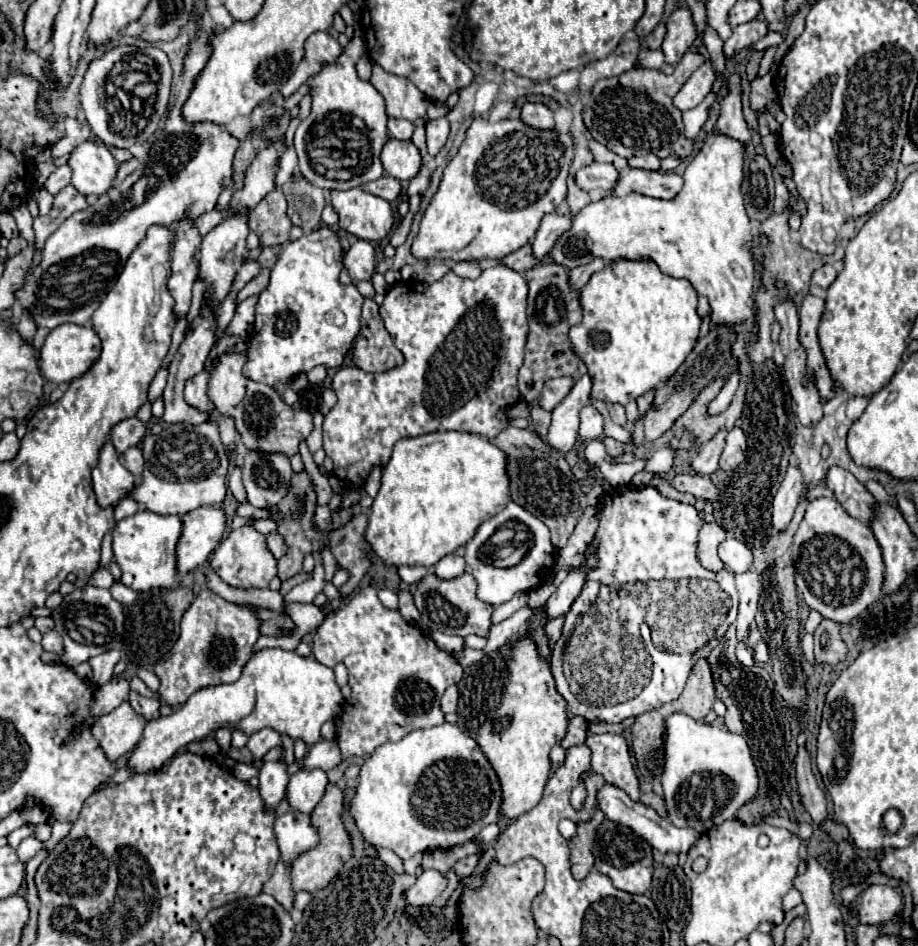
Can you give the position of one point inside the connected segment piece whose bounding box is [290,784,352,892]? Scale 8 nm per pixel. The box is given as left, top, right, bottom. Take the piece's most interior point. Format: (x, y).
(313, 869)

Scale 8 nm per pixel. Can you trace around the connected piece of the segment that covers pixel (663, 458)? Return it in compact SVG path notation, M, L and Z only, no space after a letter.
M658 448L650 456L650 460L646 464L646 470L650 470L650 472L668 472L668 470L672 470L672 462L674 462L674 452L670 448Z

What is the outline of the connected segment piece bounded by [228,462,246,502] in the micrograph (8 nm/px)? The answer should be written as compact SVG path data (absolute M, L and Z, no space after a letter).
M232 462L232 470L228 474L228 486L230 486L230 490L232 490L232 494L234 494L234 498L238 502L246 502L244 488L242 488L242 480L240 480L240 468L234 462Z

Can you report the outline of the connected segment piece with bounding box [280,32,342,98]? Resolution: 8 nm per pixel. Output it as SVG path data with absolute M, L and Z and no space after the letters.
M314 32L312 36L308 36L308 40L304 42L304 58L296 66L294 74L286 80L280 94L286 98L292 92L296 92L308 80L308 76L312 76L312 72L316 72L316 68L320 68L320 64L324 64L324 60L336 60L336 56L340 52L342 52L342 48L332 34Z

